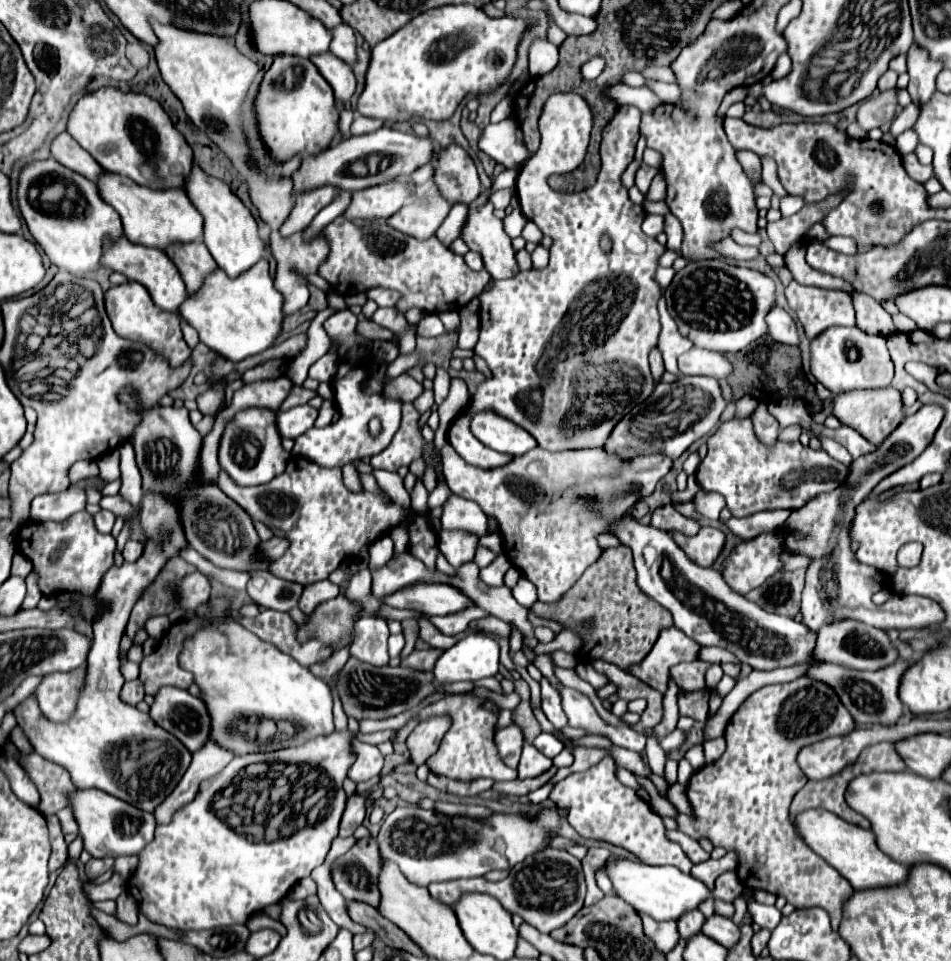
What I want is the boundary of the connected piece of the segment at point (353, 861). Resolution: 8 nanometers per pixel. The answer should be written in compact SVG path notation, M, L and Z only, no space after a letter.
M374 838L358 840L358 846L334 864L334 884L346 900L380 906L378 876L382 872L382 858Z

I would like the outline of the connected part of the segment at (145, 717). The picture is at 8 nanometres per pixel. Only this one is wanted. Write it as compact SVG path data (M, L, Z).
M146 492L142 496L142 504L140 504L140 528L144 534L144 554L136 562L122 562L120 566L112 564L112 568L102 578L98 594L102 598L110 598L110 614L102 614L102 618L98 618L98 622L94 622L94 626L92 626L94 628L94 644L88 654L90 674L88 674L86 688L80 694L78 710L76 710L74 718L70 718L70 722L60 722L60 724L46 720L42 716L34 696L30 696L26 702L22 702L18 708L14 708L14 714L16 714L18 724L24 728L26 736L30 738L36 754L40 754L42 758L46 758L50 762L64 766L70 772L74 786L78 786L80 790L98 788L98 790L104 790L126 802L134 802L134 806L142 808L146 812L154 812L178 786L182 774L190 766L190 752L186 750L186 746L182 742L178 742L178 738L174 738L172 734L168 734L166 730L156 726L156 722L150 718L150 714L140 712L136 706L122 702L120 688L124 686L124 676L120 672L118 654L120 654L120 640L122 640L122 634L124 634L124 628L128 624L128 616L130 616L134 604L142 598L144 590L158 578L164 564L188 548L188 540L186 540L184 526L182 526L182 510L178 506L178 496L162 494L162 492Z

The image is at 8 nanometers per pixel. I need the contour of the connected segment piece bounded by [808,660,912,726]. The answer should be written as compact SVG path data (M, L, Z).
M898 660L894 666L888 666L886 670L878 672L858 672L858 670L846 670L842 666L812 666L808 670L808 676L820 678L822 682L830 684L844 702L844 706L848 708L848 712L852 714L852 718L856 720L856 724L872 726L878 722L882 726L894 726L904 716L904 704L898 696L898 688L904 672L910 666L912 662L906 660Z

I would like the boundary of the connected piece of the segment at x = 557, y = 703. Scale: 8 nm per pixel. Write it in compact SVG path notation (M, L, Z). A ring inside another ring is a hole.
M542 678L540 682L542 688L542 710L546 714L546 718L554 724L554 728L562 730L568 726L568 718L562 710L562 698L560 694L550 686L550 682L546 682L546 678Z

